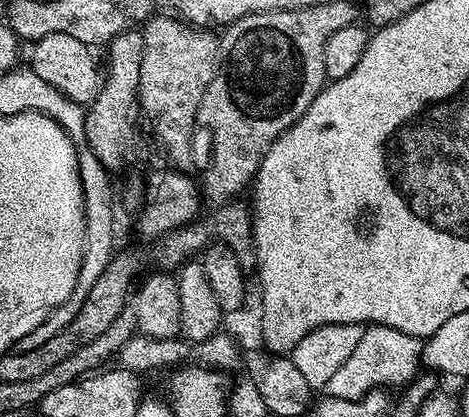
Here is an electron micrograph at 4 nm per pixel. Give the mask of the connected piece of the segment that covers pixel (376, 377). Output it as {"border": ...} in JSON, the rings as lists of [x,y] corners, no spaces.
{"border":[[[382,324],[366,327],[355,350],[348,355],[347,362],[327,379],[323,387],[324,395],[344,400],[361,400],[374,390],[393,390],[396,384],[404,386],[418,375],[422,365],[422,347],[422,337],[403,334],[403,330],[395,330]]]}

